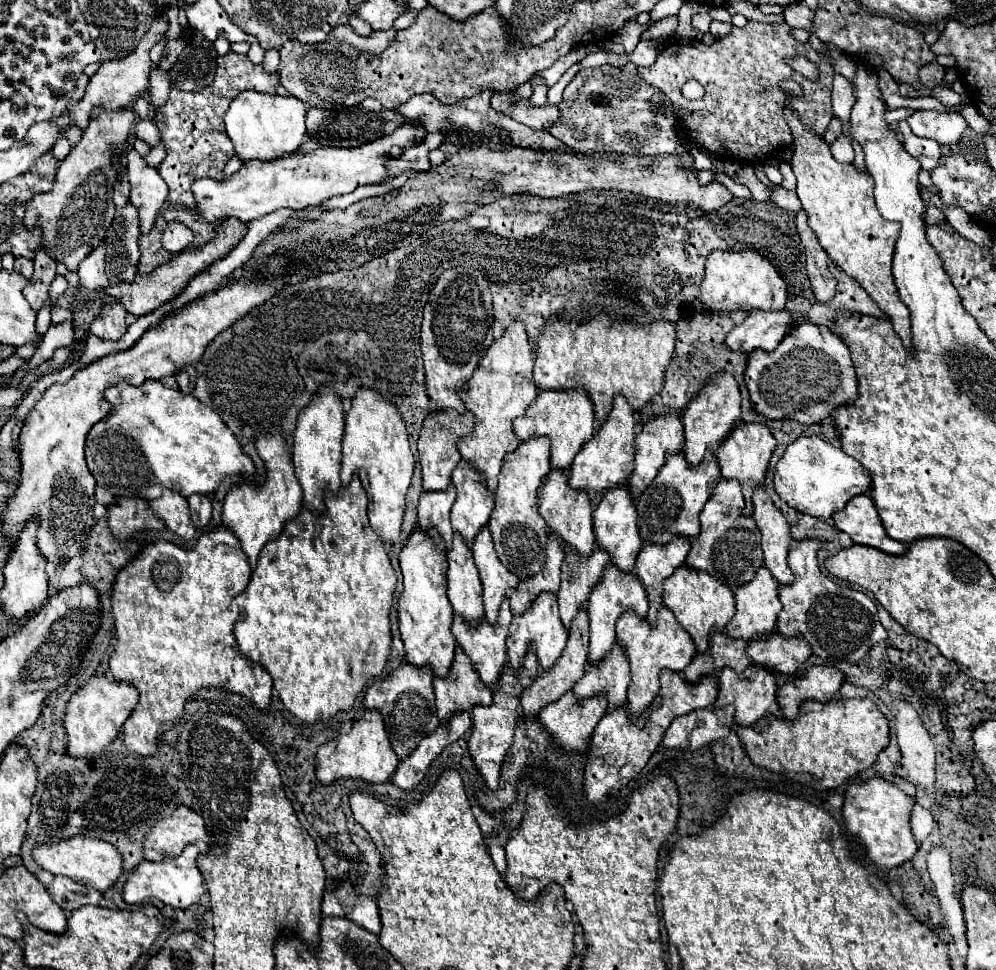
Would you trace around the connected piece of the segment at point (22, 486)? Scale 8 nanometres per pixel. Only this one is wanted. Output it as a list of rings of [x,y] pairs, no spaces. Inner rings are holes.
[[[270,276],[266,280],[232,280],[226,286],[222,286],[220,290],[212,292],[210,296],[198,298],[192,304],[184,306],[182,310],[170,314],[164,318],[164,322],[160,324],[160,328],[150,328],[130,350],[118,352],[118,354],[110,354],[104,356],[100,360],[94,360],[92,364],[88,364],[86,368],[78,370],[66,384],[52,384],[40,402],[36,402],[34,410],[28,414],[22,432],[20,432],[20,482],[16,492],[6,500],[6,510],[4,510],[4,540],[12,540],[18,538],[20,530],[24,528],[26,522],[30,522],[32,518],[38,518],[38,532],[36,532],[36,546],[40,548],[42,556],[48,562],[68,562],[76,556],[82,554],[82,550],[88,544],[88,534],[94,526],[94,486],[96,480],[92,478],[90,470],[86,468],[84,462],[84,442],[86,442],[86,434],[90,430],[90,426],[94,422],[100,422],[100,418],[104,418],[104,414],[108,414],[108,404],[104,402],[104,390],[108,386],[114,386],[118,382],[130,382],[134,386],[140,386],[144,380],[160,380],[164,376],[176,374],[180,372],[184,366],[194,364],[200,360],[200,356],[204,354],[204,348],[210,344],[210,340],[216,338],[216,334],[220,334],[222,330],[226,330],[228,326],[232,326],[238,318],[242,318],[244,314],[248,314],[248,310],[256,308],[260,302],[266,302],[268,298],[272,298],[272,294],[276,290],[280,290],[282,286],[274,288],[270,286],[272,282],[280,284],[282,276]]]

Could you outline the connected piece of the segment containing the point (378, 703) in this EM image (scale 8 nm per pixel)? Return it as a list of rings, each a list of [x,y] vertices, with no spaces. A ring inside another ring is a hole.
[[[402,660],[400,666],[388,678],[376,680],[364,696],[366,710],[376,708],[384,716],[384,724],[390,734],[392,748],[396,750],[396,754],[400,758],[406,758],[406,754],[410,754],[414,750],[414,746],[420,742],[420,738],[424,738],[426,732],[430,734],[432,730],[436,730],[436,726],[440,724],[440,720],[436,716],[436,706],[434,706],[432,680],[434,680],[432,670],[428,670],[426,666],[418,668],[418,666],[412,666],[406,660]]]

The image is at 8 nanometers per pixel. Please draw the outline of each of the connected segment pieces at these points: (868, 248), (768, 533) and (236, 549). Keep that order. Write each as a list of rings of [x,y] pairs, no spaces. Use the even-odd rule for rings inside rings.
[[[786,108],[786,122],[794,136],[794,156],[790,166],[798,182],[796,194],[802,202],[802,208],[808,212],[808,226],[834,264],[852,276],[890,318],[904,348],[912,350],[910,312],[906,304],[902,304],[892,278],[892,254],[898,236],[898,222],[888,222],[880,216],[874,204],[874,182],[870,174],[856,172],[852,164],[836,162],[828,144],[820,136],[806,130],[790,108]]]
[[[762,486],[754,490],[754,520],[762,532],[764,566],[778,578],[780,584],[790,584],[794,580],[792,570],[786,564],[788,548],[792,542],[790,526],[784,514],[774,506],[772,498]]]
[[[218,526],[202,534],[192,548],[180,548],[168,540],[156,540],[138,552],[112,582],[112,618],[116,626],[116,646],[110,656],[110,672],[118,682],[138,686],[140,700],[132,716],[122,726],[122,738],[130,752],[150,756],[158,752],[162,732],[170,730],[184,714],[184,702],[194,698],[204,686],[222,686],[250,698],[260,710],[270,704],[272,678],[264,666],[242,656],[234,638],[234,624],[238,620],[238,606],[234,596],[244,592],[250,582],[252,568],[240,546],[240,540],[226,526]],[[156,666],[160,666],[160,682],[156,682]]]

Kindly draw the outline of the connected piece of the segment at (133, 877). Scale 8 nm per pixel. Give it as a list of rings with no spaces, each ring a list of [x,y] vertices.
[[[188,844],[184,848],[184,852],[180,856],[164,856],[160,862],[150,862],[150,860],[142,860],[132,874],[128,876],[126,884],[124,884],[124,892],[122,898],[126,904],[142,904],[146,900],[160,900],[164,904],[170,904],[174,908],[188,908],[192,904],[198,904],[204,890],[204,878],[200,874],[200,870],[196,868],[196,856],[198,856],[198,846]]]

